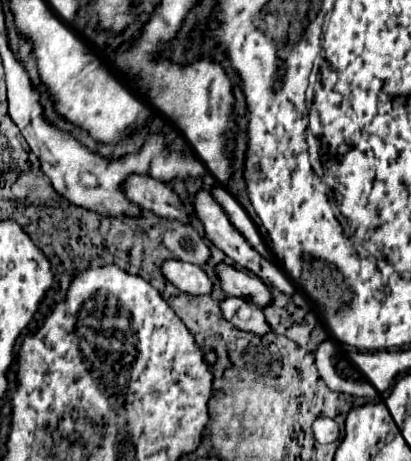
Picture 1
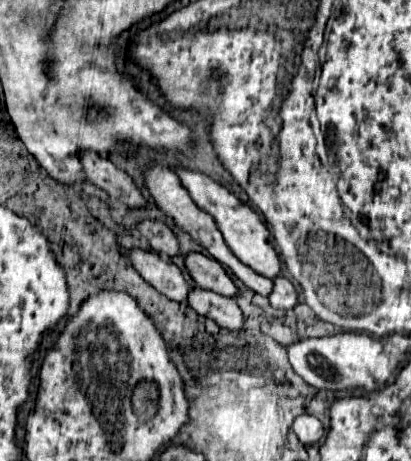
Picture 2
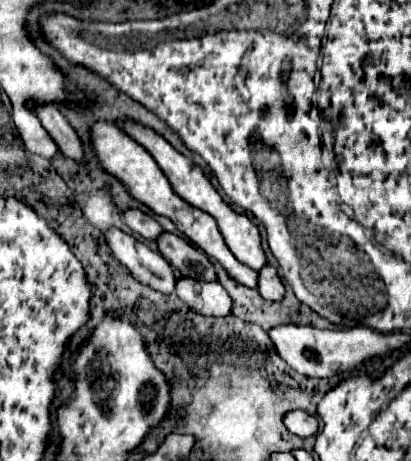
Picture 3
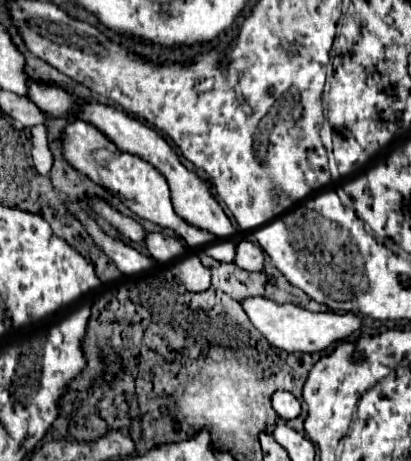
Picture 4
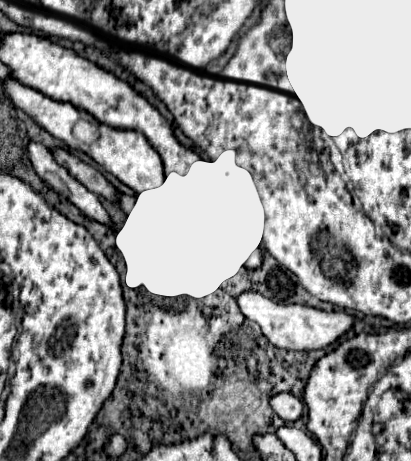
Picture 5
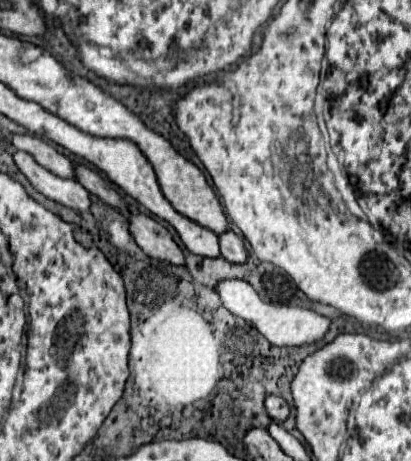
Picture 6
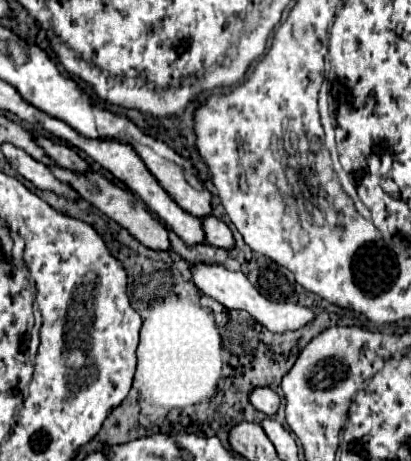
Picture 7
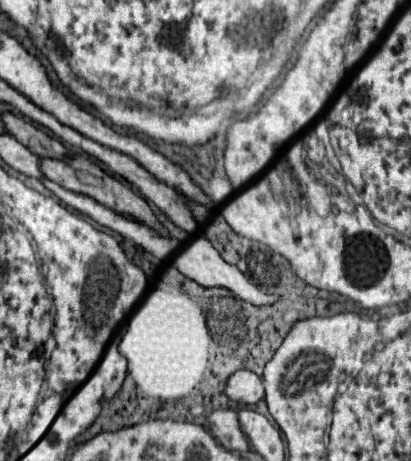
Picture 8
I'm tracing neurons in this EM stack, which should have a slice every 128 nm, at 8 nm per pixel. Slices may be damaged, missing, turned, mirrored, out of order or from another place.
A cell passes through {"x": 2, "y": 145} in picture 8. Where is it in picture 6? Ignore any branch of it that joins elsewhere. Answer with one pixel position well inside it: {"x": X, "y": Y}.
{"x": 69, "y": 192}

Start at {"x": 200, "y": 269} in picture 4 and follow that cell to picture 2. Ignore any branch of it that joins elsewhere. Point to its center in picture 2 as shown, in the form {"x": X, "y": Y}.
{"x": 226, "y": 313}

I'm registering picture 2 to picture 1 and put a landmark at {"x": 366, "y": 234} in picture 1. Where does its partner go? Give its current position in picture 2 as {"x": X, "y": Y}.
{"x": 379, "y": 224}

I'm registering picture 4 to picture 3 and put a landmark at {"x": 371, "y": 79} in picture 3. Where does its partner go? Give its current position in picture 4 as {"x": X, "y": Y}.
{"x": 382, "y": 98}

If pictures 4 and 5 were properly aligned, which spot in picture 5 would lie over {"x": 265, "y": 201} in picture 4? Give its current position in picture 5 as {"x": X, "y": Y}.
{"x": 264, "y": 177}

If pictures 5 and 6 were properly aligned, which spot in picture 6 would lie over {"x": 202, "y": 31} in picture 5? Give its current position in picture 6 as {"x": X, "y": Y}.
{"x": 206, "y": 20}

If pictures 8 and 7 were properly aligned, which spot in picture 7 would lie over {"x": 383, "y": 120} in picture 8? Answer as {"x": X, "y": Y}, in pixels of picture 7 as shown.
{"x": 396, "y": 130}

